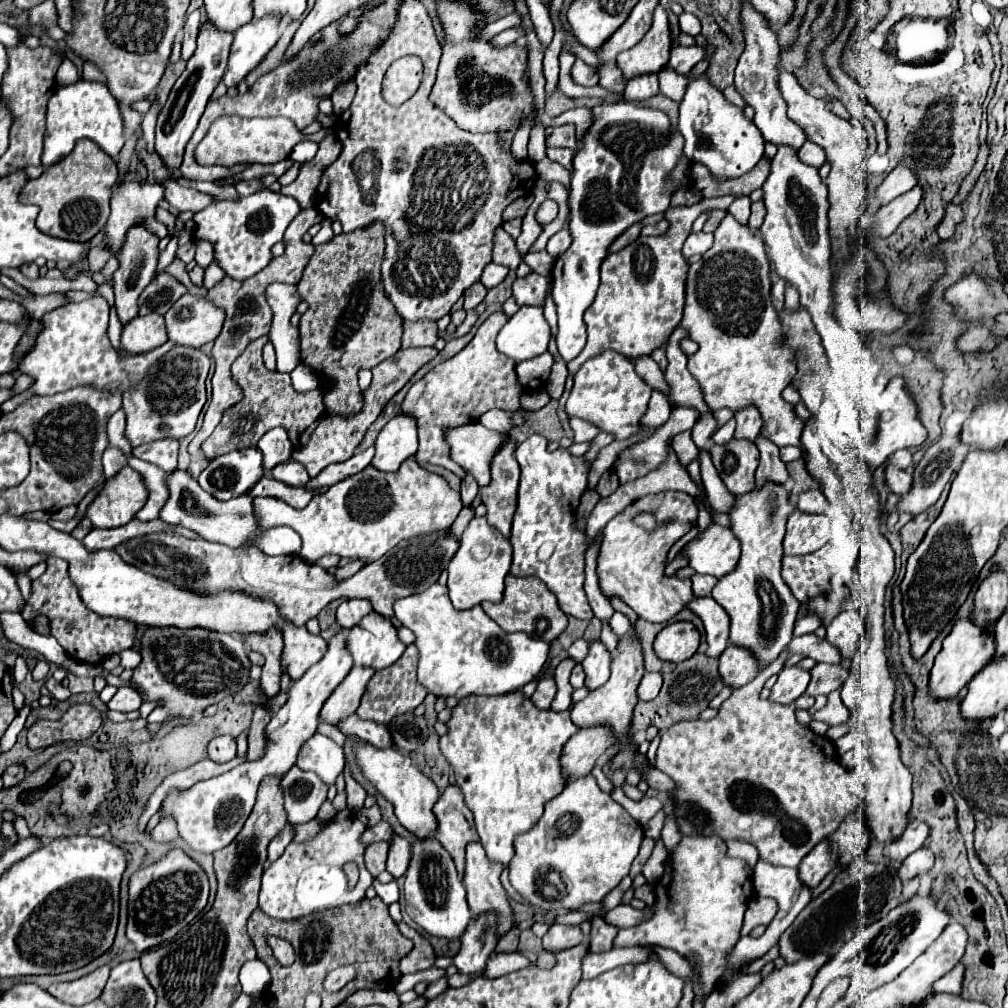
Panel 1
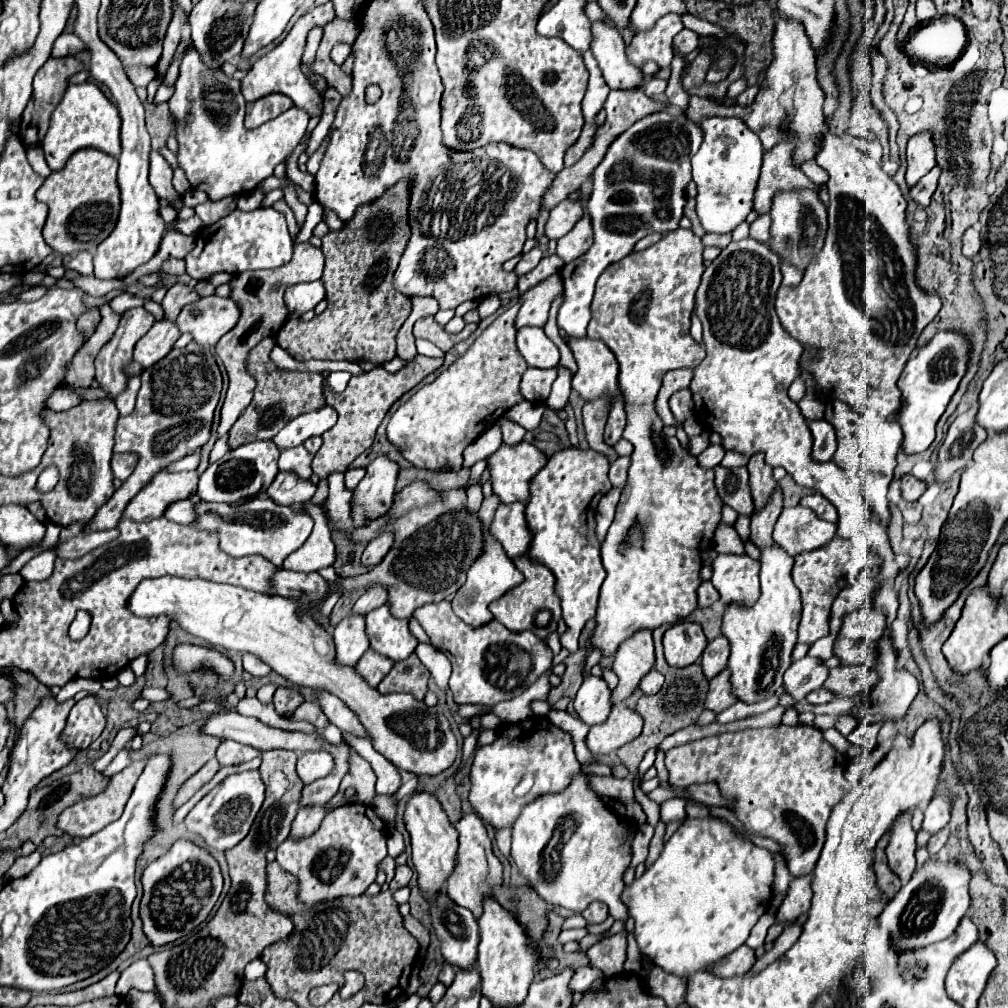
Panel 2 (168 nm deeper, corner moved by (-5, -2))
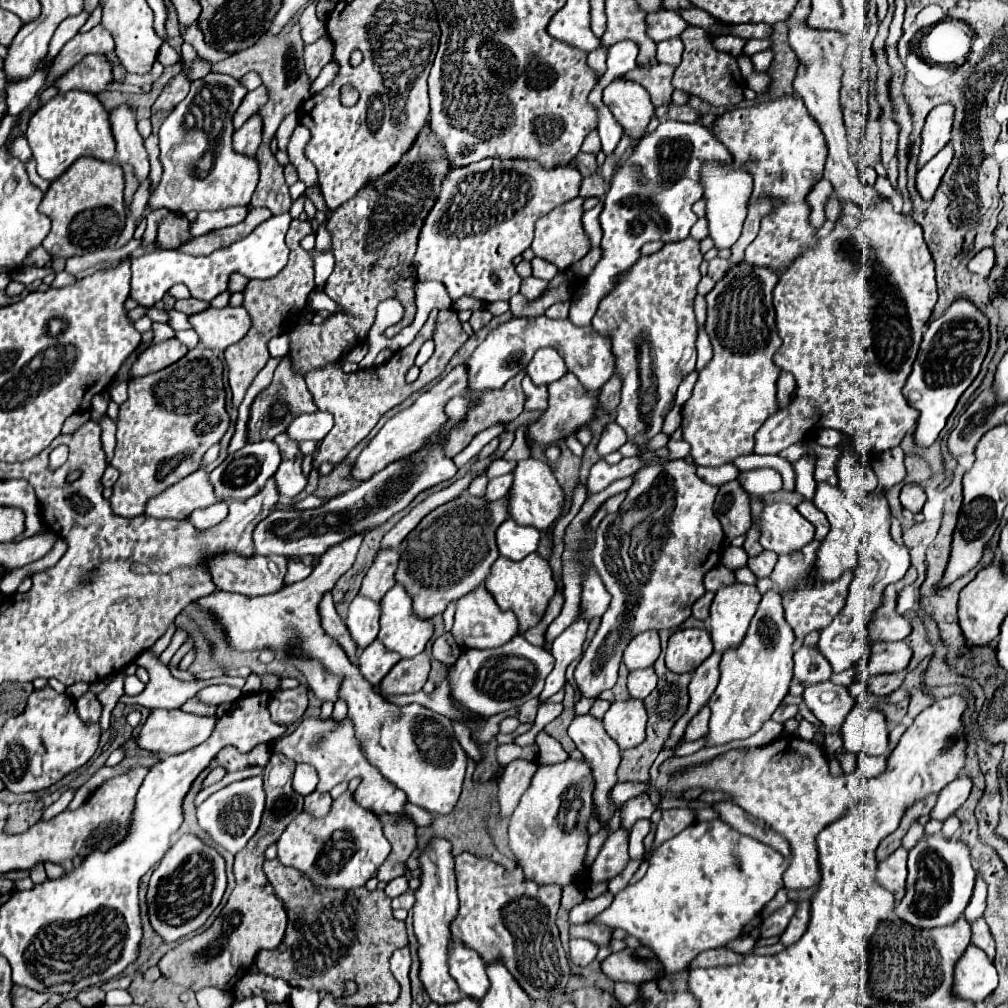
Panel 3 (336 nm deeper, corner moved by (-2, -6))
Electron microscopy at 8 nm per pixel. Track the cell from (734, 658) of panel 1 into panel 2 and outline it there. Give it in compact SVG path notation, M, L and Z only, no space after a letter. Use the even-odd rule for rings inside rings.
M726 668L710 680L710 690L706 694L706 708L714 712L722 712L732 704L736 704L736 696L732 696L732 686L730 686L728 668Z

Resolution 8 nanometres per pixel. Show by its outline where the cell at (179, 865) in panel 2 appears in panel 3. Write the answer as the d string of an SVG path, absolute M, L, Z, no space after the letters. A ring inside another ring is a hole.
M183 834L181 840L177 840L167 850L157 870L151 874L147 890L151 926L165 942L175 942L189 936L199 926L203 926L211 912L219 906L225 886L227 876L223 856L215 848L199 840L195 834Z

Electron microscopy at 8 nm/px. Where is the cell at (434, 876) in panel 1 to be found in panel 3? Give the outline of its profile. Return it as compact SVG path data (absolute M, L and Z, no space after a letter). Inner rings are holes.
M453 940L449 946L449 972L457 980L461 992L473 1000L483 1000L489 990L489 978L477 952L465 948L459 940Z

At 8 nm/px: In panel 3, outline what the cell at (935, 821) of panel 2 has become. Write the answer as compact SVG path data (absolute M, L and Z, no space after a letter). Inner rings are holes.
M961 774L957 780L953 780L953 784L947 784L939 792L939 800L931 812L931 818L947 820L969 798L969 792L971 792L971 778L967 774Z

